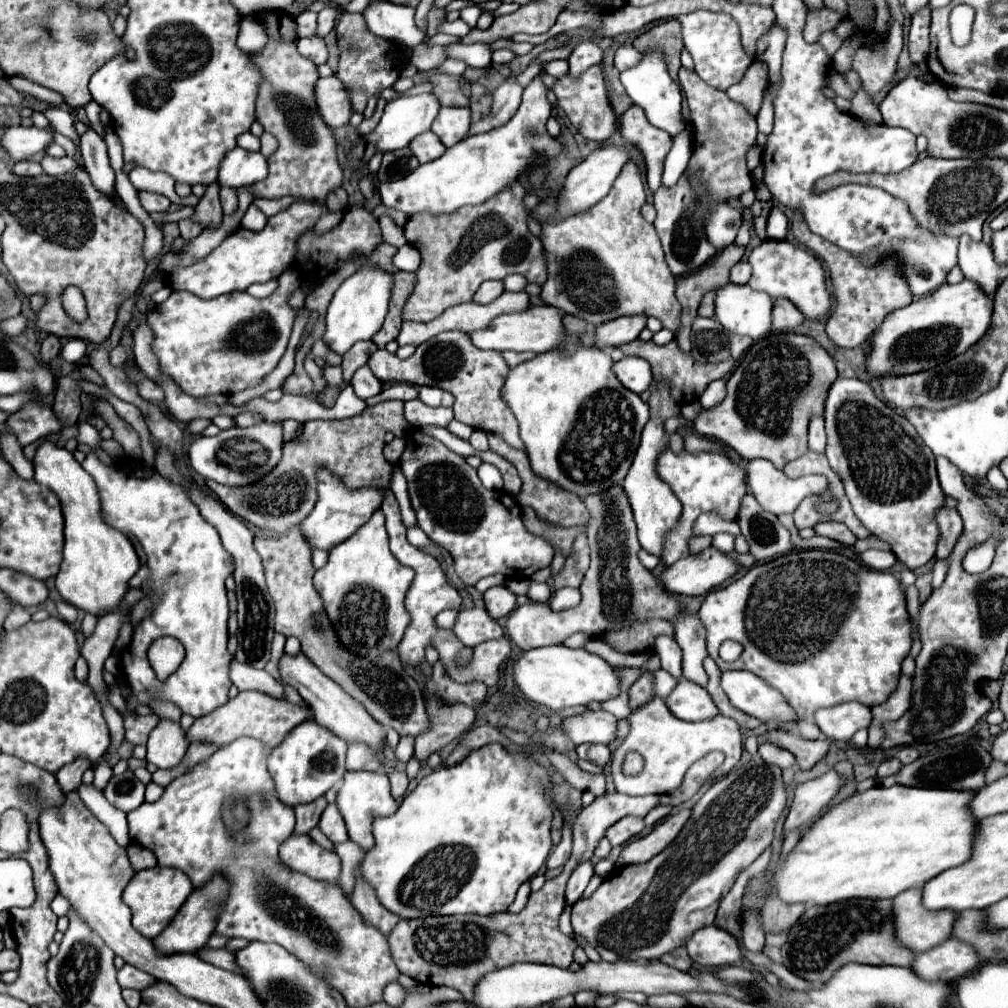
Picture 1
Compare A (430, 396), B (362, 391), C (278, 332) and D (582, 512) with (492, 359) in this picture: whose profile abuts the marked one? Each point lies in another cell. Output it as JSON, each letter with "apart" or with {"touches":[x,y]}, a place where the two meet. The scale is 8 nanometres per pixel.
{"A":{"touches":[443,389]},"B":{"touches":[373,374]},"C":"apart","D":{"touches":[505,440]}}

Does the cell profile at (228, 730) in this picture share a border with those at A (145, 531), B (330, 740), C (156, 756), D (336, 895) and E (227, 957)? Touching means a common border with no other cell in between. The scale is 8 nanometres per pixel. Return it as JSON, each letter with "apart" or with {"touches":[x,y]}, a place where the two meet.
{"A":{"touches":[212,711]},"B":{"touches":[290,731]},"C":{"touches":[186,737]},"D":{"touches":[247,737]},"E":"apart"}

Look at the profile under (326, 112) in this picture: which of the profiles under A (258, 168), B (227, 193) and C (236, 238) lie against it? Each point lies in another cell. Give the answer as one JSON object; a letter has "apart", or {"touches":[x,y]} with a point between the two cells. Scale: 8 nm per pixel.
{"A":"apart","B":"apart","C":"apart"}

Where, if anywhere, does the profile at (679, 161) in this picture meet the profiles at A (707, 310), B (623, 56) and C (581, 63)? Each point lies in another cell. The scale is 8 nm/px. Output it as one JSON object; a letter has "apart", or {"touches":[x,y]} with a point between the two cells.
{"A":"apart","B":"apart","C":"apart"}

